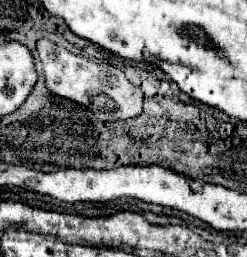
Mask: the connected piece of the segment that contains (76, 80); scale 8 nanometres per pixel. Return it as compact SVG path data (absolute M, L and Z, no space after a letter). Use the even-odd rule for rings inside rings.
M41 39L37 43L37 53L41 57L45 81L51 93L65 97L69 101L75 101L83 107L91 107L93 115L99 121L121 121L121 119L131 119L141 115L143 91L135 87L119 67L111 63L95 63L95 61L83 59L49 39Z

